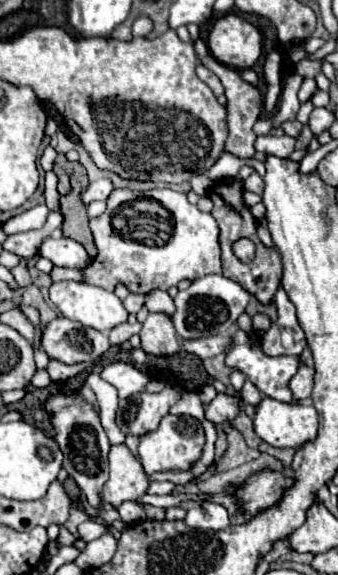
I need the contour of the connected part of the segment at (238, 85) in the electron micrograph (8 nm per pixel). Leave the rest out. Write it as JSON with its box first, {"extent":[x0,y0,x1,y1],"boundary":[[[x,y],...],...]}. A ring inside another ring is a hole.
{"extent":[195,39,263,159],"boundary":[[[203,39],[195,41],[195,53],[197,53],[199,61],[201,61],[207,69],[211,69],[211,71],[221,79],[221,83],[223,83],[223,87],[225,87],[225,97],[227,97],[227,125],[229,125],[229,137],[227,137],[227,141],[225,141],[225,153],[231,153],[231,155],[241,157],[241,159],[253,159],[253,155],[255,155],[253,143],[255,143],[255,139],[257,139],[257,135],[253,133],[253,123],[259,119],[261,103],[263,103],[263,97],[261,97],[259,89],[257,89],[255,85],[243,81],[235,69],[219,63],[219,61],[211,55],[211,51],[209,51],[209,47],[205,45]]]}

